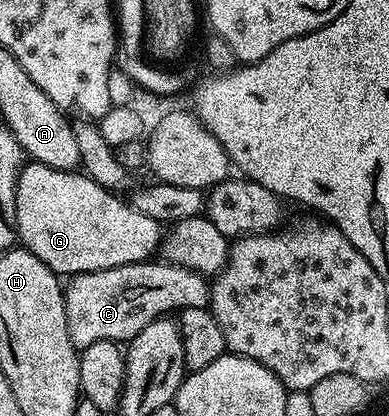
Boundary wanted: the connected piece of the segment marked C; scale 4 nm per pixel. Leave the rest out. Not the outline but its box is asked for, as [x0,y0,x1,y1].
[66,259,210,350]

